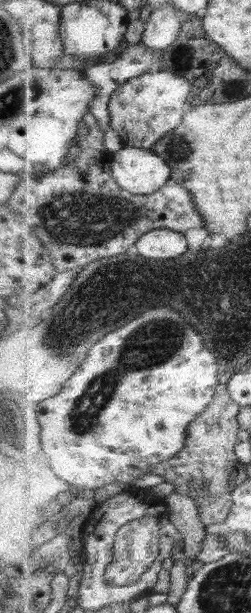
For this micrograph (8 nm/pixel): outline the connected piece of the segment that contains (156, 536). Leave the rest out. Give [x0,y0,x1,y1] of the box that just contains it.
[107,515,160,586]

